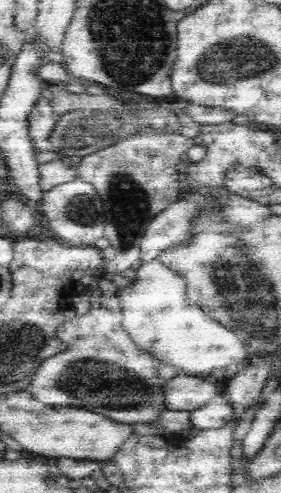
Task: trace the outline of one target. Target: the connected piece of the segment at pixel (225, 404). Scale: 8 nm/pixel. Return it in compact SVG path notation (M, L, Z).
M214 396L204 406L190 411L191 426L198 430L221 427L234 416L235 412L228 397Z

